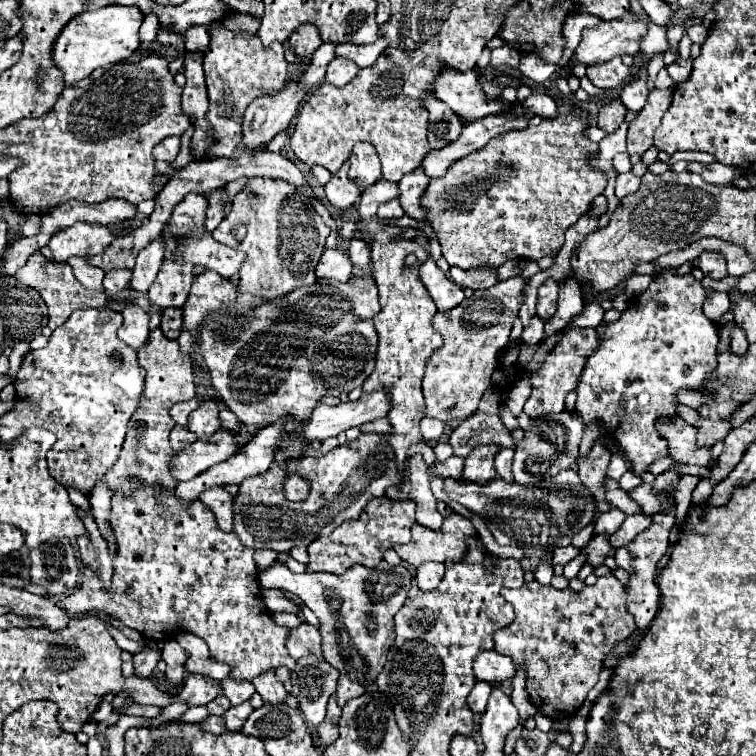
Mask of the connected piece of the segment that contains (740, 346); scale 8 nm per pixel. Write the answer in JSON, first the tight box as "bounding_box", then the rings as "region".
{"bounding_box":[732,327,748,357],"region":[[[736,327],[736,331],[732,333],[732,353],[740,355],[740,357],[746,357],[746,351],[748,351],[748,341],[744,339],[744,333],[740,331],[740,327]]]}

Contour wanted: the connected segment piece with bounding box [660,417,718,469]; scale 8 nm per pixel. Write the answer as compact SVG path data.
M682 417L676 419L662 419L660 433L668 439L672 447L672 459L688 465L704 465L708 469L718 465L718 459L710 457L712 447L698 447L698 429L686 423Z

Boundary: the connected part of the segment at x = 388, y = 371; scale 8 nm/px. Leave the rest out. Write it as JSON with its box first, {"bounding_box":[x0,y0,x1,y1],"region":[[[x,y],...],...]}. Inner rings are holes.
{"bounding_box":[362,227,444,469],"region":[[[386,227],[382,233],[376,233],[372,245],[370,245],[370,251],[372,251],[372,277],[378,285],[378,293],[380,293],[380,313],[374,315],[374,327],[376,327],[376,333],[378,333],[378,351],[376,351],[376,367],[374,371],[368,375],[368,379],[364,381],[362,389],[364,393],[372,393],[372,391],[384,391],[388,397],[390,397],[390,411],[386,415],[386,419],[390,421],[392,425],[392,433],[386,433],[382,435],[390,447],[394,447],[394,455],[396,455],[396,463],[400,469],[406,467],[406,459],[408,459],[408,449],[416,443],[422,441],[422,435],[424,435],[424,441],[426,443],[436,443],[440,439],[440,435],[444,433],[444,423],[440,419],[430,419],[430,417],[424,417],[424,397],[422,397],[422,375],[424,375],[424,367],[426,367],[426,361],[430,359],[432,351],[436,347],[442,347],[442,337],[438,331],[434,331],[434,327],[430,325],[430,319],[432,315],[438,311],[432,297],[428,295],[426,287],[422,285],[422,281],[418,279],[418,265],[426,259],[426,251],[416,245],[414,241],[402,241],[402,239],[394,239],[400,235],[400,229],[398,227]],[[408,253],[416,253],[420,263],[416,263],[416,267],[404,267],[404,255]]]}

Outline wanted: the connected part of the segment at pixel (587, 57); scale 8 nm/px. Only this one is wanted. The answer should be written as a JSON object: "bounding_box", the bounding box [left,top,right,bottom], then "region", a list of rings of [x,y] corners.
{"bounding_box":[550,13,646,81],"region":[[[628,13],[628,15],[624,15],[624,19],[612,19],[612,21],[602,21],[600,25],[596,25],[596,27],[586,27],[584,31],[582,31],[582,41],[580,41],[580,45],[576,47],[576,51],[574,51],[574,55],[570,57],[570,61],[566,63],[566,65],[562,65],[562,67],[558,67],[554,73],[552,73],[552,77],[550,77],[550,81],[560,81],[560,77],[570,77],[572,75],[572,69],[574,69],[574,65],[576,63],[582,63],[582,65],[586,65],[586,67],[590,67],[590,65],[598,65],[598,63],[606,63],[606,61],[610,61],[612,57],[616,57],[616,55],[636,55],[638,53],[638,39],[642,37],[646,33],[646,23],[642,21],[642,19],[636,19],[632,13]]]}

